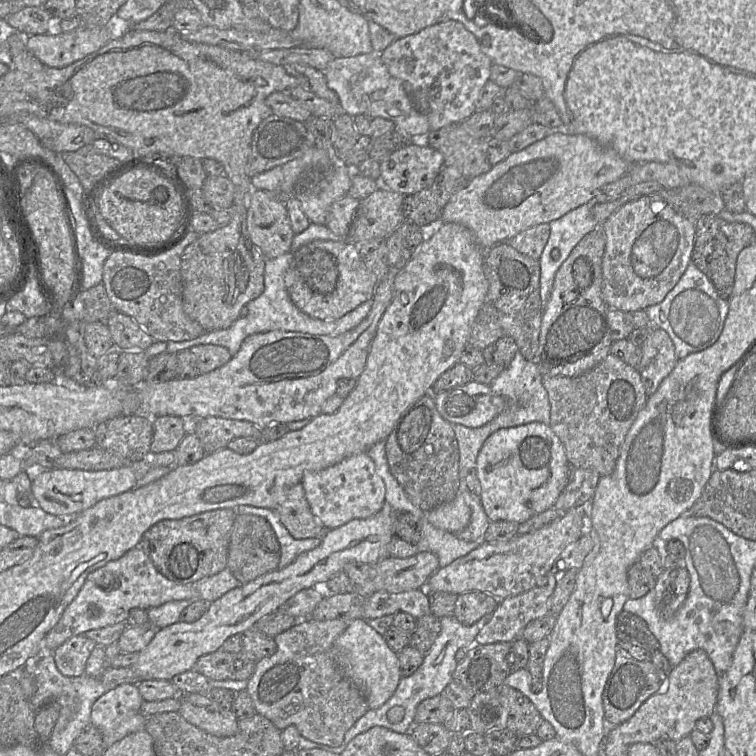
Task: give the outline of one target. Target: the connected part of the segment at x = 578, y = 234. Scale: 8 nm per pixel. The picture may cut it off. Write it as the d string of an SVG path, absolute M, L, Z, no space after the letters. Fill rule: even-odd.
M593 203L584 204L549 223L549 239L539 259L543 307L550 297L558 269L583 237L600 228L592 215L592 206Z

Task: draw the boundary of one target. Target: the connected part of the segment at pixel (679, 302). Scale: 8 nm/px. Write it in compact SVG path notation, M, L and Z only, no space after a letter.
M689 263L676 286L658 304L644 309L650 321L649 328L660 328L670 336L678 359L705 350L720 337L729 312L729 302L717 292L712 282Z

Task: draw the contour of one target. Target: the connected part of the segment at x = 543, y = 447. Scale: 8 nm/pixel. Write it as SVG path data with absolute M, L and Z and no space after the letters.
M540 422L492 433L481 447L475 469L481 486L481 504L489 520L519 524L554 506L571 471L561 441L548 425Z

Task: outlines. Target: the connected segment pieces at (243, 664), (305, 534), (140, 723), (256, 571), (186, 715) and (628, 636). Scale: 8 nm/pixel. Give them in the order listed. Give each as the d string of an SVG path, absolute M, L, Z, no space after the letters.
M219 649L201 656L194 669L208 680L247 680L253 675L256 662L244 651L238 653Z
M300 483L287 489L284 500L274 511L296 539L322 538L328 530L312 513Z
M137 684L118 685L95 701L91 725L100 731L104 750L125 736L144 730L147 717L141 713L143 702Z
M237 513L228 545L227 568L233 576L245 584L278 568L280 544L269 522L256 515Z
M205 693L183 694L178 713L190 724L217 737L232 736L238 730L237 716L231 710L226 710L213 702Z
M624 609L617 616L616 633L619 641L639 644L650 652L660 648L659 641L650 631L645 620Z

